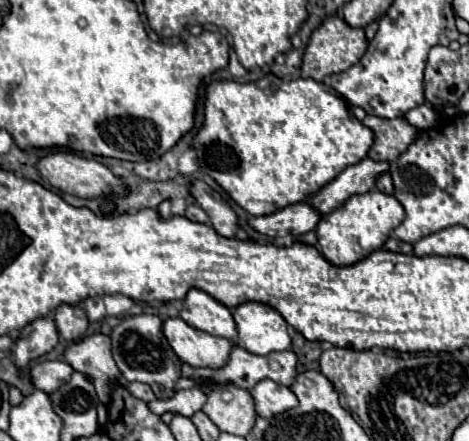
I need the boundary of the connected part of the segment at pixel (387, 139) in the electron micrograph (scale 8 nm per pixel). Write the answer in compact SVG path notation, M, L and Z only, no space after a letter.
M366 116L362 122L374 132L374 146L368 154L372 160L394 162L418 138L418 130L406 118L384 120L380 116Z

